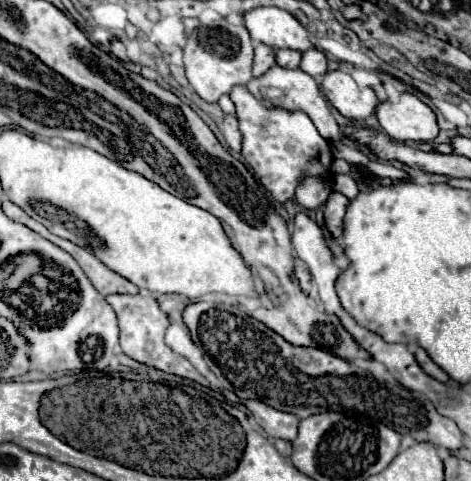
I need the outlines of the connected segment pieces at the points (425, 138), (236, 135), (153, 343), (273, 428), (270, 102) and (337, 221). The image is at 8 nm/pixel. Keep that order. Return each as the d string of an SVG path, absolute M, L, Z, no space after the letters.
M403 93L399 103L379 103L375 115L383 131L401 143L429 143L439 133L437 115L433 109L411 93Z
M225 115L225 121L221 123L221 131L229 143L229 147L239 153L241 151L241 145L243 145L243 135L239 131L239 125L237 125L237 117L233 115Z
M137 293L137 295L111 294L106 296L105 299L116 313L119 329L121 329L121 349L123 349L125 355L129 355L131 359L135 359L139 363L155 367L159 371L173 373L173 375L179 375L183 379L191 379L191 381L201 383L205 387L209 385L209 381L185 357L173 353L165 345L163 337L165 337L165 329L169 325L169 319L159 309L157 299L155 299L153 293Z
M243 399L241 403L251 411L253 419L265 429L265 433L271 439L293 441L297 437L299 419L293 413L277 411L277 409L265 405L263 401L257 401L257 399Z
M273 65L263 77L255 77L247 83L247 89L251 95L255 95L267 109L275 109L275 107L281 107L281 109L287 109L287 111L301 111L305 113L313 125L317 127L319 135L327 141L339 141L341 139L341 127L339 123L335 121L333 113L329 111L327 107L327 101L317 85L317 81L303 73L301 69L283 69L279 65Z
M333 191L327 199L327 207L325 207L325 223L329 227L329 231L333 233L333 237L341 237L343 235L343 219L345 219L345 211L347 211L347 197Z

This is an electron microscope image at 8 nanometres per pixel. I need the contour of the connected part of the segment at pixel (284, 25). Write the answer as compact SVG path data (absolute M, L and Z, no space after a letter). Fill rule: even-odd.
M259 7L259 9L253 9L251 13L245 13L243 19L245 19L245 27L255 43L265 43L273 49L293 49L299 53L305 53L307 49L313 47L307 29L291 13L287 13L279 7Z

